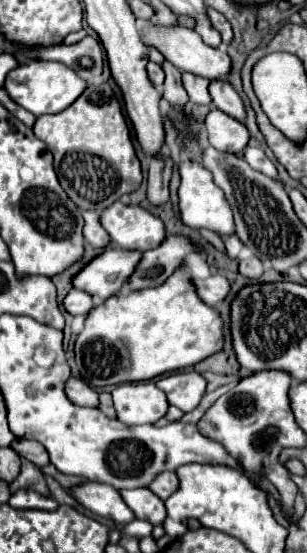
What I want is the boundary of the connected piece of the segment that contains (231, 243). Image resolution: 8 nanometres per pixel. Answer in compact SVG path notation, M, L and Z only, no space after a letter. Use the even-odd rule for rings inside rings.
M231 234L231 236L221 236L221 240L223 240L225 248L227 248L227 254L229 254L231 258L237 258L239 252L241 252L241 248L243 248L241 240L239 240L235 234Z

